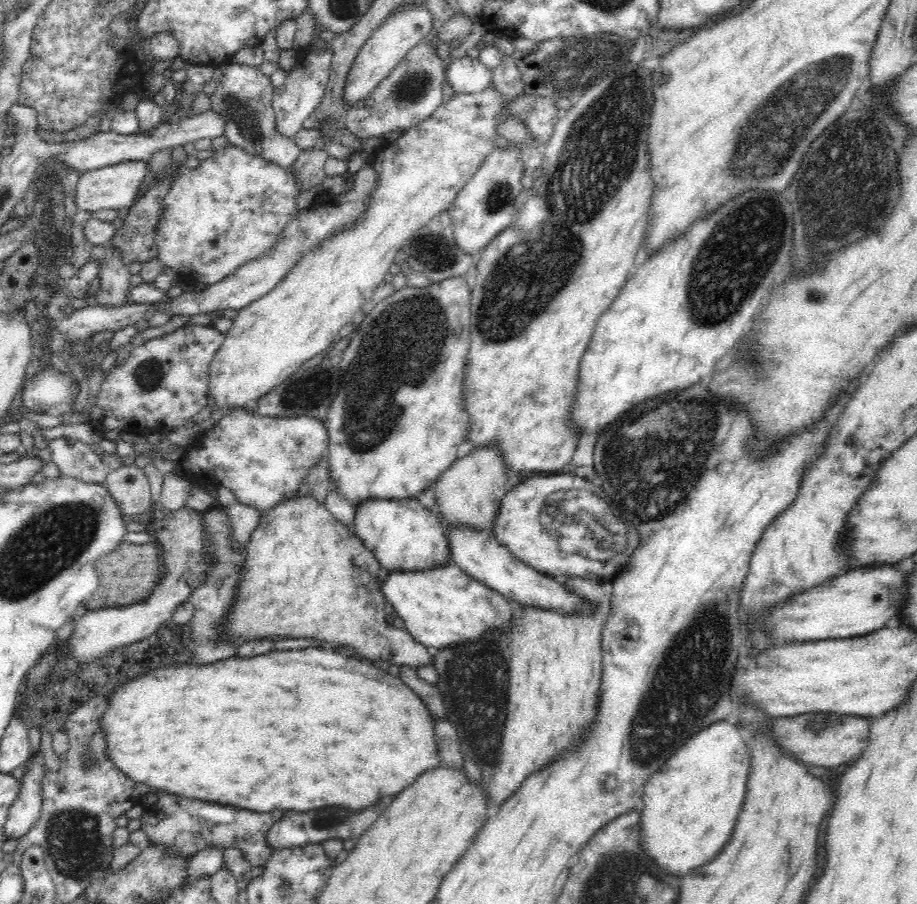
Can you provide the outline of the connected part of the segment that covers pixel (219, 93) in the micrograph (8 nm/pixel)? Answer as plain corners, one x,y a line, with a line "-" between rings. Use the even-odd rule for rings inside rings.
229,62
221,81
208,89
211,111
224,121
223,136
230,146
242,147
243,151
276,163
279,167
292,167
301,148
293,137
281,135
276,129
276,113
272,107
273,90
270,77
257,66

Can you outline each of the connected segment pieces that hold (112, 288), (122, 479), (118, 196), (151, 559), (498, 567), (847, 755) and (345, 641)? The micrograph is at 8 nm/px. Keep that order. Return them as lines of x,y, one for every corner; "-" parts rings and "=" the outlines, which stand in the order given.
110,245
92,246
90,258
98,265
98,304
118,306
128,303
125,294
132,287
131,274
128,264
122,261
122,253
=
124,464
117,470
112,469
105,484
123,515
134,516
144,511
149,512
151,485
143,468
135,464
=
125,161
110,166
85,172
79,176
76,186
76,206
78,210
96,211
105,208
113,208
120,210
121,208
129,208
134,201
140,196
140,186
142,181
148,174
148,161
=
122,542
120,548
116,548
116,552
110,552
110,556
104,556
96,564
96,570
98,570
98,586
94,594
84,600
87,609
96,610
134,604
146,598
163,576
161,548
154,542
145,544
=
462,523
449,525
445,535
449,544
449,556
462,571
479,580
492,590
499,592
513,603
531,607
542,607
564,613
572,611
591,611
593,604
583,602
575,594
570,594
555,576
540,573
517,559
500,541
484,529
=
808,712
793,717
774,717
768,727
772,737
802,763
832,768
862,756
868,746
870,724
871,719
863,716
=
296,492
292,496
289,497
284,497
282,500
280,500
279,503
274,504
274,506
271,509
268,509
267,511
261,511
260,512
260,518
258,521
258,524
252,529
251,535
249,536
248,542
246,542
245,547
247,550
247,556
246,556
246,564
242,566
242,576
240,576
240,584
238,584
238,594
236,594
236,602
234,602
234,606
230,608
230,612
228,612
228,618
227,622
220,626
220,635
222,637
226,637
226,639
230,639
232,643
241,643
244,641
249,641
249,640
254,640
254,639
259,639
259,638
268,638
268,637
284,637
285,639
287,638
314,638
314,640
322,640
322,642
334,642
338,644
337,646
349,646
352,648
356,648
358,650
358,655
362,655
366,659
370,660
379,660
383,663
388,663
388,664
396,664
396,665
408,665
414,668
417,668
419,666
422,666
423,664
430,664
431,663
431,656
432,654
428,653
426,649
428,647
422,646
421,644
418,644
409,634
408,631
405,629
402,631
400,629
396,629
392,627
392,624
389,622
386,622
388,620
387,618
389,617
388,614
384,613
384,604
386,604
386,600
383,597
383,594
380,592
380,581
383,579
383,574
381,572
383,571
382,565
380,562
378,562
378,559
374,556
374,553
372,551
368,550
366,548
366,545
364,545
363,540
355,534
355,531
353,528
350,528
350,526
346,525
343,521
340,521
339,519
336,519
328,509
326,509
326,504
320,503
320,500
316,499
316,496
310,494
310,493
304,493
303,495
300,495
300,493

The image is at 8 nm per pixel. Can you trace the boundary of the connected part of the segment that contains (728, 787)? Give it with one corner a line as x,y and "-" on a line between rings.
734,718
709,724
679,746
644,786
641,840
647,855
665,872
684,876
716,858
729,842
743,805
751,765
742,734

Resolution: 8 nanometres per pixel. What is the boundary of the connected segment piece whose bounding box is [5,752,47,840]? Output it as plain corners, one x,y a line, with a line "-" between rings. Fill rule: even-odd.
32,753
23,764
23,768
25,771
19,780
19,791
8,809
5,822
5,833
10,840
20,839
29,832
38,822
42,810
42,778
47,772
42,753

